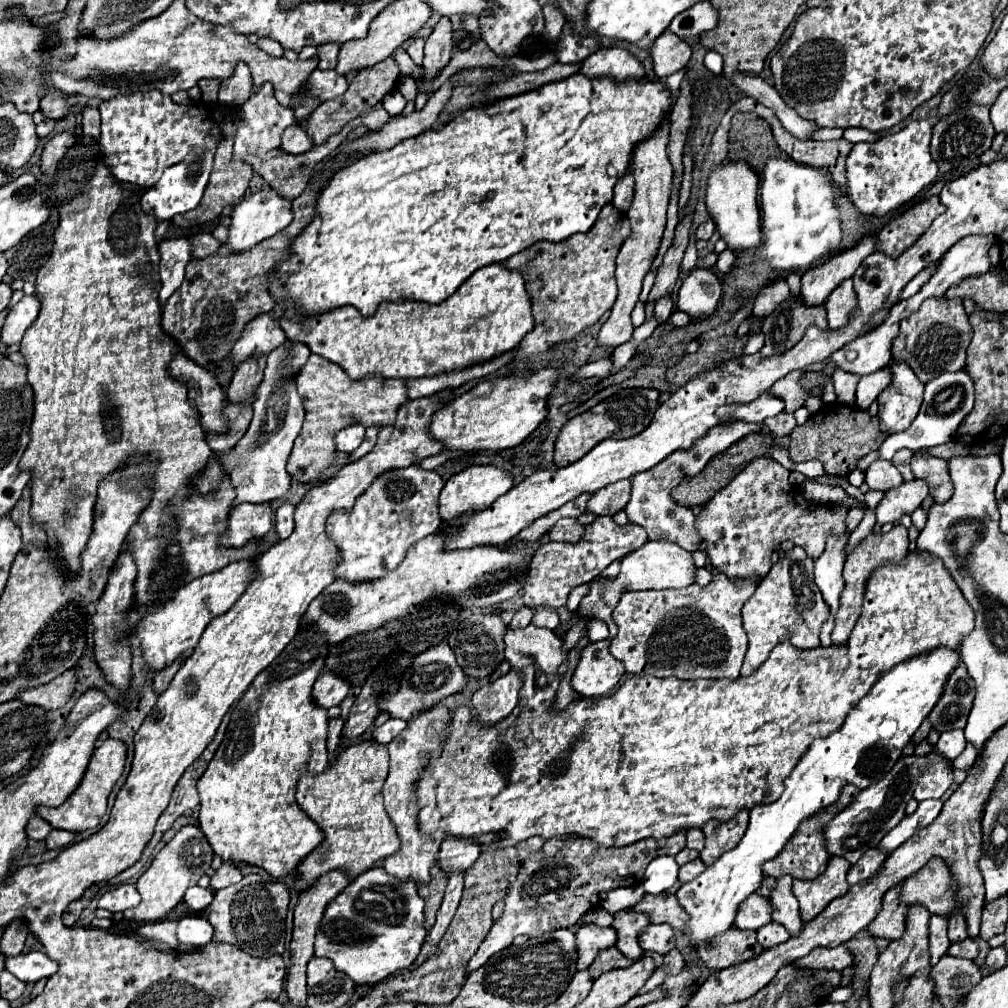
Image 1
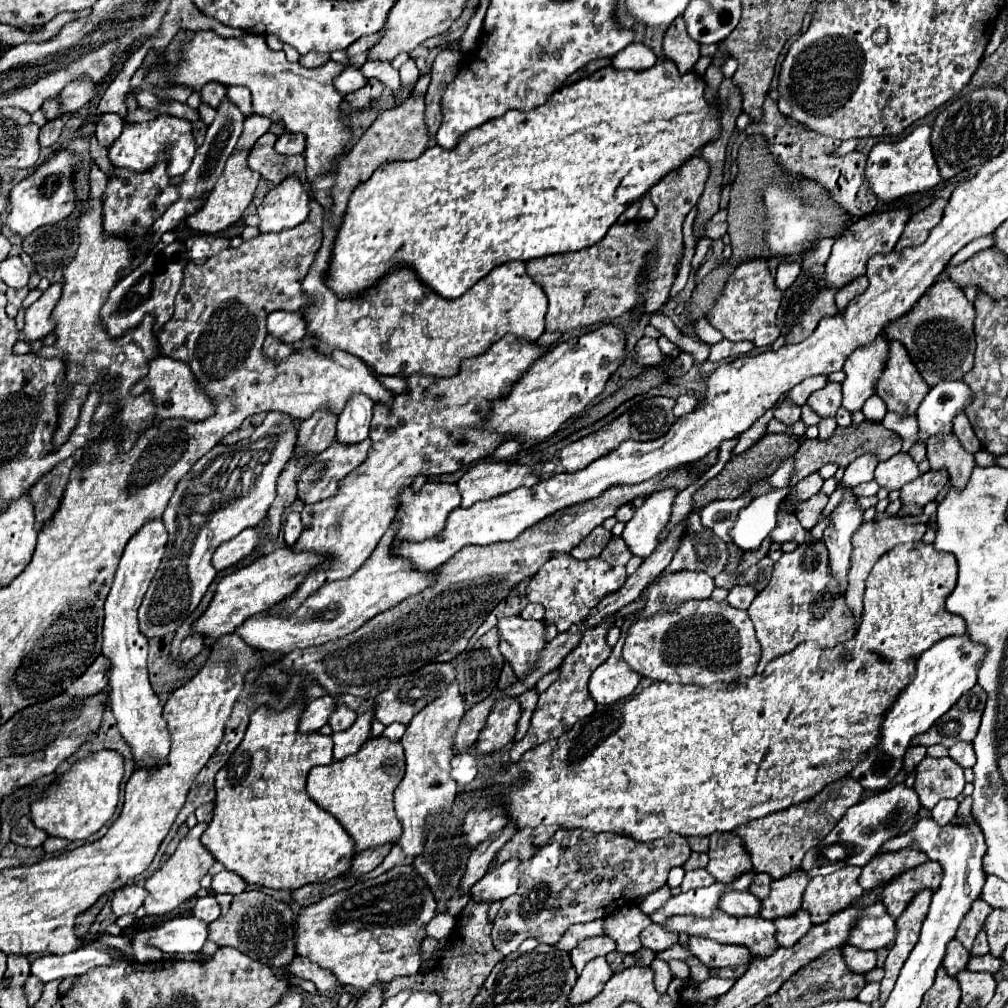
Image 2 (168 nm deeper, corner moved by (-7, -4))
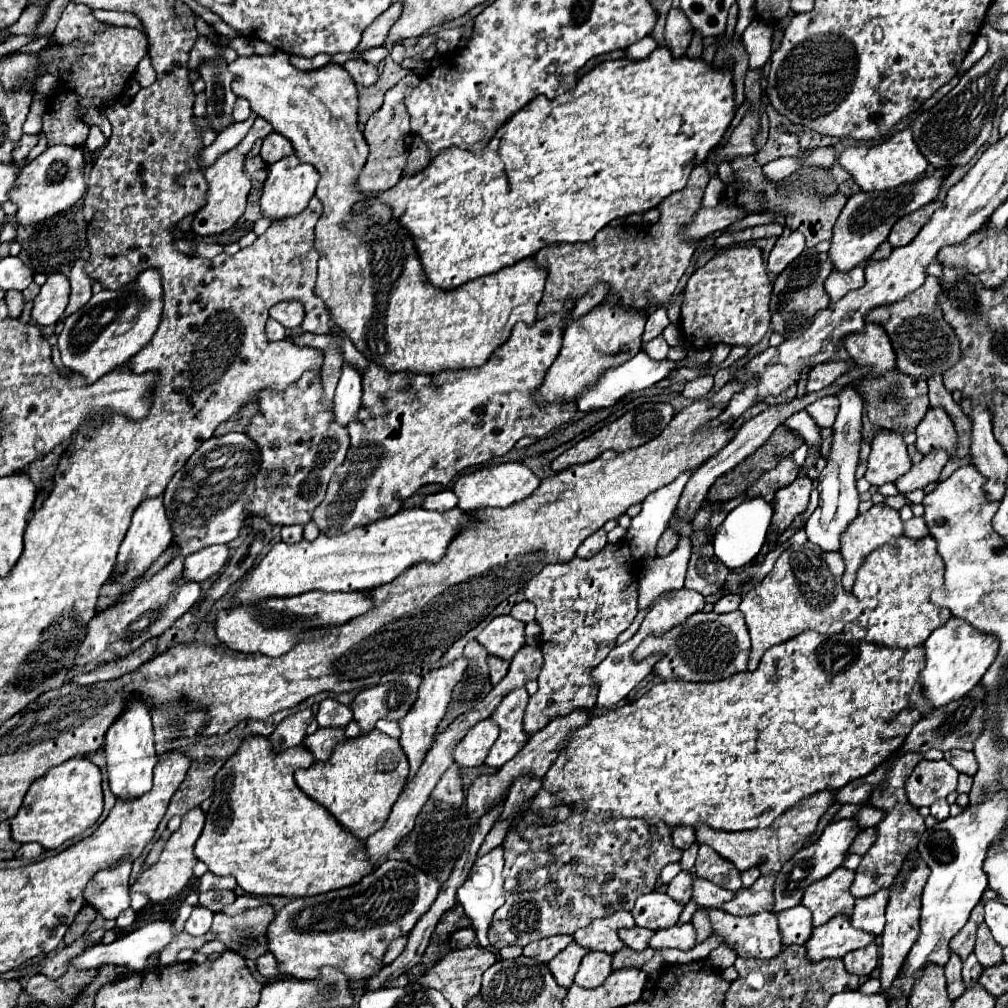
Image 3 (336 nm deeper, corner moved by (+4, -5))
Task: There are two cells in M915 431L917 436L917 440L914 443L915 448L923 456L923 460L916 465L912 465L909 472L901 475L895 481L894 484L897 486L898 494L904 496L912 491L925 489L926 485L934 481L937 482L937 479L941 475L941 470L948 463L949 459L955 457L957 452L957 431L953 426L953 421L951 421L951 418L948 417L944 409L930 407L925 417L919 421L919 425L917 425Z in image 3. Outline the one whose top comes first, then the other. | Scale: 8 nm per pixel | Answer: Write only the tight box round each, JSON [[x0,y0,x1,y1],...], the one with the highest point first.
[[915,407,958,459],[895,450,949,496]]

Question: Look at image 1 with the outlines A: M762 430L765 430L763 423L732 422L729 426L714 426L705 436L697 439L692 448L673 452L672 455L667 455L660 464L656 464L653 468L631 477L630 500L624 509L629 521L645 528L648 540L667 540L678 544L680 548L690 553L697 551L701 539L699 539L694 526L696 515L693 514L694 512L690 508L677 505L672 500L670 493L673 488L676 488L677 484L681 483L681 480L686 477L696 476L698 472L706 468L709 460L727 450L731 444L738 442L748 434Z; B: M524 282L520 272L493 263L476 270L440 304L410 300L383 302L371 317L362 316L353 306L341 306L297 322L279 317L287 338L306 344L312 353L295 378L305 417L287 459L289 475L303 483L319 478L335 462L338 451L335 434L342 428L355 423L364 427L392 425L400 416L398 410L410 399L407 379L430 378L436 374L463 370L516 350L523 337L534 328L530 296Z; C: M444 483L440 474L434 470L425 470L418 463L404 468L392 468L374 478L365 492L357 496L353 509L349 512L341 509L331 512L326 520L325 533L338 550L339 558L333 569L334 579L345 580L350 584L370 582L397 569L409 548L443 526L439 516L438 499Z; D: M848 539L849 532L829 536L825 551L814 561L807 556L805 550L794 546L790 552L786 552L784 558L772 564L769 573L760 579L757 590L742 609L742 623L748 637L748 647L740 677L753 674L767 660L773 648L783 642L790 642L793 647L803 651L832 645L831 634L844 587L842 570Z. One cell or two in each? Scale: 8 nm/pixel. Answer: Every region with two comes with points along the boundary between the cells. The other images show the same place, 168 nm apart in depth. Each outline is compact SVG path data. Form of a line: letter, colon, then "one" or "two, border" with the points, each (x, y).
A: one
B: two, border (312, 353), (336, 363), (353, 379), (377, 374), (385, 379), (403, 378), (406, 381)
C: one
D: two, border (814, 561), (813, 580), (828, 607), (826, 620), (819, 628), (820, 645)

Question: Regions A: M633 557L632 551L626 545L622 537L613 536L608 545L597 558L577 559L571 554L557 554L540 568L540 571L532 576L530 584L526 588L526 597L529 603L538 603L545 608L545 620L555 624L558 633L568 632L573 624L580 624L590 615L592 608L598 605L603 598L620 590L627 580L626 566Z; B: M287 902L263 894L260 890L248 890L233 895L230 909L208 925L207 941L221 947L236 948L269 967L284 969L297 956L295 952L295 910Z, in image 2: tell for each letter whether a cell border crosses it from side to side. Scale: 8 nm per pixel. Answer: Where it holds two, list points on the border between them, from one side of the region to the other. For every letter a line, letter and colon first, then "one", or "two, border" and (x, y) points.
A: one
B: one

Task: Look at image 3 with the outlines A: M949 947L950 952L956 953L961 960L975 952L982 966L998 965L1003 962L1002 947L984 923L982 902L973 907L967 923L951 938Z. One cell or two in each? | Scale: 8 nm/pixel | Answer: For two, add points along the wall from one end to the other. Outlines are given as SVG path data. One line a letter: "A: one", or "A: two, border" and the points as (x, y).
A: two, border (983, 922), (975, 931), (974, 951)

